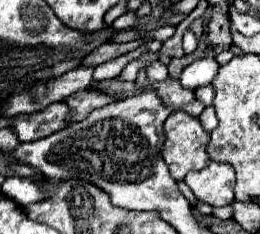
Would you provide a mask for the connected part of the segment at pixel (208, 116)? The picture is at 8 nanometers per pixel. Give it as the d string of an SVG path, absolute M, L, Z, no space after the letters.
M211 105L203 109L203 113L199 115L199 119L201 119L205 131L209 131L209 133L213 131L213 127L217 127L217 115L215 115L215 109Z

